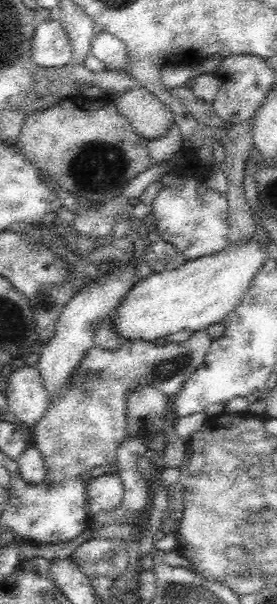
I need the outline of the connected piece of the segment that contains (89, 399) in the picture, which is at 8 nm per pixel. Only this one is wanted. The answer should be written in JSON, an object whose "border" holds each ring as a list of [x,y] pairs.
{"border":[[[201,329],[193,332],[181,344],[168,340],[157,345],[143,340],[126,340],[115,350],[105,350],[94,344],[79,362],[80,366],[77,366],[73,374],[69,391],[60,400],[51,404],[39,422],[34,424],[33,444],[45,461],[44,483],[49,486],[59,486],[61,482],[80,478],[83,472],[89,472],[96,466],[110,464],[115,467],[116,452],[121,442],[128,437],[126,420],[129,390],[141,384],[149,385],[163,392],[168,399],[173,398],[181,391],[191,374],[197,370],[197,366],[205,360],[212,342],[213,338],[207,333],[207,329]]]}

